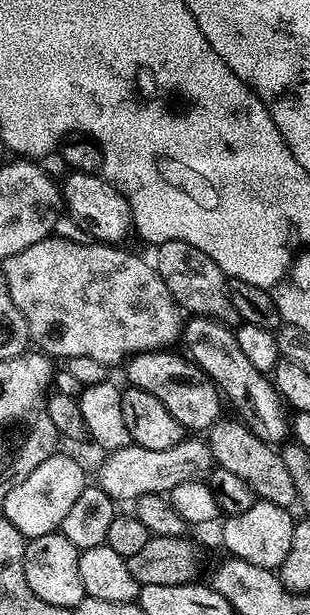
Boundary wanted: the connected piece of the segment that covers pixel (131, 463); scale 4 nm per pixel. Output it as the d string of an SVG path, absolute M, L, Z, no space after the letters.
M183 438L171 450L143 450L138 444L129 443L125 448L116 448L108 453L97 472L95 484L102 488L114 502L135 502L143 494L160 492L168 494L179 482L200 480L208 477L215 465L208 443L201 438Z

